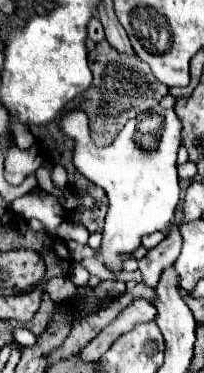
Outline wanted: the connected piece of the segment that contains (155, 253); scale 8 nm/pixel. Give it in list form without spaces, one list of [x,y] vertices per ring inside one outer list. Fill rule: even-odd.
[[[170,229],[170,233],[166,235],[166,239],[156,245],[154,249],[148,251],[146,257],[140,259],[140,271],[144,277],[144,283],[150,287],[158,285],[160,273],[172,265],[172,261],[176,261],[176,257],[180,255],[180,247],[182,247],[182,237],[178,229]]]

